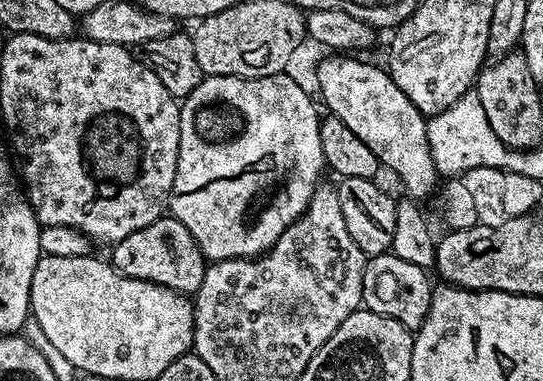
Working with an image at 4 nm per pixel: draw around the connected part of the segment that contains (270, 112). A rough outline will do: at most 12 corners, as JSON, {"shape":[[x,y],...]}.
{"shape":[[289,77],[180,101],[168,211],[206,261],[307,210],[322,117]]}

